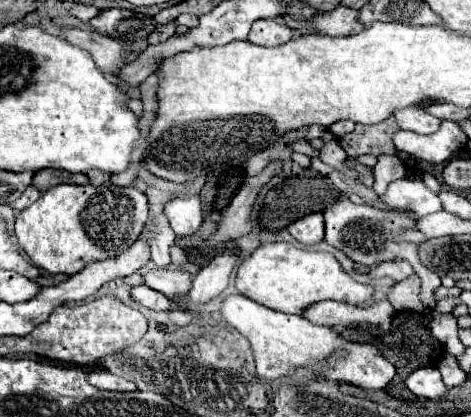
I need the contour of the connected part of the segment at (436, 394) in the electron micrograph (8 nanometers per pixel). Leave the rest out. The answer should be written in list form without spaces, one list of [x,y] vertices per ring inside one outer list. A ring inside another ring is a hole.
[[[418,368],[406,378],[406,386],[416,396],[428,400],[440,400],[448,392],[448,386],[444,384],[438,368]]]

